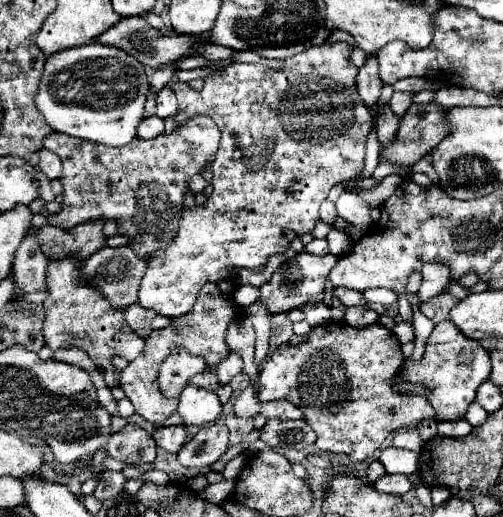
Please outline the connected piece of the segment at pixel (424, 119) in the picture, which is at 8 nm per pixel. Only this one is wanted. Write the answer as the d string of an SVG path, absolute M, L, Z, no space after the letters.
M412 104L408 108L408 112L400 118L400 126L398 126L398 138L394 138L394 142L386 148L380 150L380 160L388 162L392 166L404 168L404 166L414 166L422 156L426 156L430 152L430 148L434 148L444 136L448 126L444 124L444 108L436 106L436 104Z

